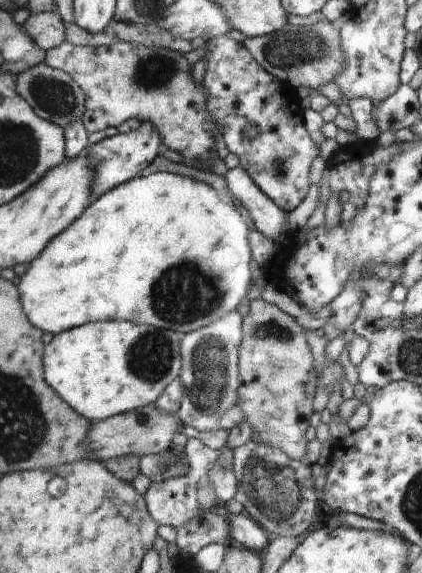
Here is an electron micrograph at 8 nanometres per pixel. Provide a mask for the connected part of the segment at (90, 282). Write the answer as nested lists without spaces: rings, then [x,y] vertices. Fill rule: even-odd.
[[[155,172],[148,176],[137,176],[99,195],[96,201],[67,230],[63,230],[44,247],[43,253],[29,264],[29,268],[22,277],[17,278],[16,286],[19,288],[20,299],[23,301],[24,314],[28,316],[33,325],[53,335],[89,322],[109,319],[147,323],[147,325],[153,325],[153,327],[162,330],[171,330],[181,335],[199,329],[212,321],[221,319],[227,313],[235,311],[238,303],[246,297],[246,293],[251,287],[249,262],[252,259],[252,253],[248,240],[249,230],[247,223],[237,212],[235,201],[221,198],[221,195],[218,195],[202,181],[195,181],[187,176],[170,174],[169,172]]]

